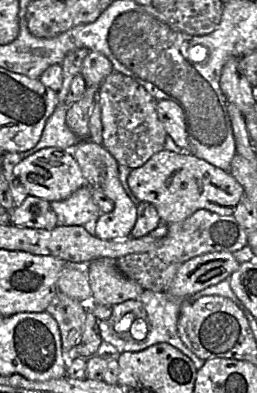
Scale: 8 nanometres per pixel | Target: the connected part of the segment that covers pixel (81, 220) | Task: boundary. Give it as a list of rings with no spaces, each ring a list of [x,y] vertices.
[[[85,185],[69,198],[50,202],[57,216],[57,225],[92,228],[103,213],[92,198],[91,185]]]

